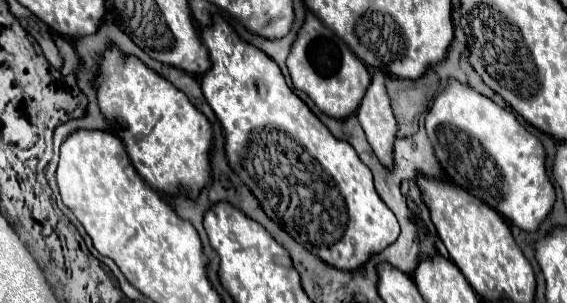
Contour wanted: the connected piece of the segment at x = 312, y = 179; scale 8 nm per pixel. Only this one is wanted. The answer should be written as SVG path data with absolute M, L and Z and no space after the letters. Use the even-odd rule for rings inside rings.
M222 17L200 31L208 47L212 67L202 75L200 85L208 105L218 115L226 133L226 157L230 167L256 195L264 213L276 221L302 247L316 253L336 269L358 271L372 253L384 251L400 233L394 213L378 197L370 169L354 153L352 145L336 139L308 105L286 85L280 67L264 51L240 39Z

